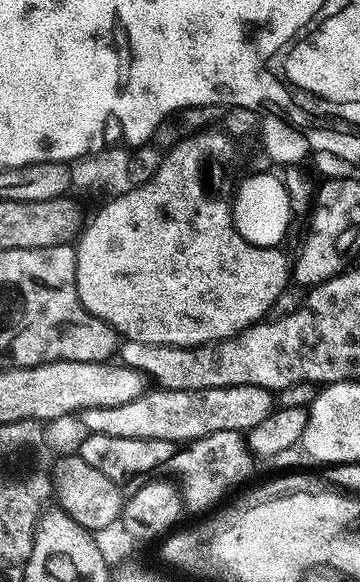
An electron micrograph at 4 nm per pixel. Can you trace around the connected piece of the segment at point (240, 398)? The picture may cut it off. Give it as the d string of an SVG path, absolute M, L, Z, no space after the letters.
M230 385L197 391L165 391L149 389L142 397L126 401L126 405L110 405L79 412L79 418L93 435L161 439L181 445L201 439L210 433L251 431L258 421L266 421L274 409L273 392L258 385Z

